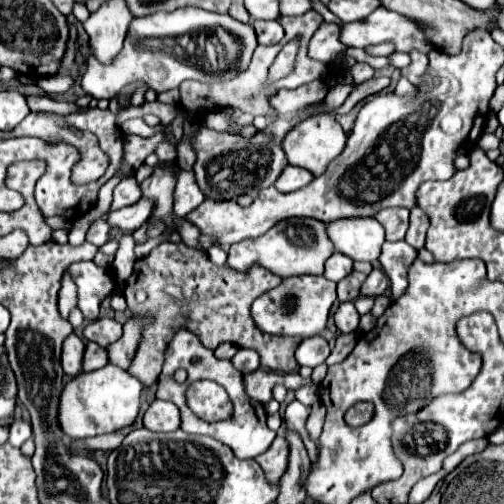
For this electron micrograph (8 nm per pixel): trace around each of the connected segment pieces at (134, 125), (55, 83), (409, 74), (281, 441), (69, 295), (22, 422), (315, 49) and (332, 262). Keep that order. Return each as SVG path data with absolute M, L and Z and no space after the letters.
M133 118L133 120L127 120L127 122L121 126L121 130L123 130L125 134L151 136L151 134L155 134L155 132L164 132L164 126L162 124L156 127L147 126L143 118Z
M55 74L55 76L45 76L41 78L37 84L45 90L45 92L55 92L55 94L61 94L61 92L67 92L71 86L73 86L73 76L69 74Z
M409 52L409 56L411 56L411 64L409 66L405 66L405 68L401 68L401 74L411 82L411 84L419 84L421 82L421 76L425 74L425 70L427 70L427 66L429 66L429 60L427 60L427 56L423 54L423 52Z
M277 436L273 440L273 444L269 446L267 452L263 452L261 456L257 456L257 464L263 468L265 478L269 478L271 484L277 484L281 474L287 470L287 454L289 454L289 446L285 436Z
M65 272L59 290L60 315L63 316L63 318L67 318L73 308L77 308L77 286L75 286L73 278L69 276L69 272Z
M19 418L19 420L13 420L11 424L11 434L9 434L9 444L15 446L15 448L21 448L25 440L31 438L31 424L25 420L25 418Z
M323 22L309 42L309 58L333 64L345 54L345 46L339 42L339 26L335 22Z
M333 252L331 258L325 262L325 278L333 280L333 282L343 280L351 270L353 270L353 260L339 252Z

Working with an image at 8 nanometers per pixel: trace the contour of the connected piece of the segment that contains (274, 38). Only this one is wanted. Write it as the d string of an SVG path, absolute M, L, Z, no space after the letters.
M255 20L253 22L259 44L271 46L283 38L283 26L277 20Z

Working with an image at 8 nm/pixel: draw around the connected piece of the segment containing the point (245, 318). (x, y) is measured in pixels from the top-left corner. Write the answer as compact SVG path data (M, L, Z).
M161 242L157 248L151 250L149 256L139 258L135 262L135 272L127 280L125 292L123 292L125 298L127 298L129 310L135 316L145 316L145 312L149 312L153 316L153 324L149 324L149 328L145 328L145 332L141 332L141 344L137 346L137 356L133 358L133 364L129 366L129 374L137 376L145 390L151 384L155 384L159 380L159 374L161 374L165 346L169 344L169 338L173 338L173 334L181 328L197 334L205 348L215 350L223 342L229 342L229 344L235 344L235 346L241 346L241 348L253 348L253 350L259 352L261 366L265 370L295 372L297 370L295 348L303 338L299 338L299 336L269 336L269 334L261 332L251 318L253 300L259 298L263 292L279 286L279 284L281 284L281 278L273 272L267 272L261 266L251 266L247 272L235 272L229 266L215 266L209 258L205 260L205 256L199 250L193 250L193 248L185 246L183 242L179 242L179 244Z

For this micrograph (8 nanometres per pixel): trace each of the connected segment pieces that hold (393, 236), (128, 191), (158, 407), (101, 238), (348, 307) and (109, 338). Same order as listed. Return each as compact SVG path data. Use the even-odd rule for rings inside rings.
M383 208L381 212L377 212L375 220L383 224L387 240L397 242L405 238L405 232L409 228L409 210L407 208Z
M129 176L125 180L121 180L115 190L113 190L113 202L111 202L111 210L119 210L123 206L131 206L141 198L141 186L135 180L135 176Z
M153 400L143 416L143 426L151 432L173 432L179 428L179 408L167 400Z
M107 214L97 218L97 222L93 222L89 226L89 232L87 232L87 240L95 246L103 246L107 242L107 234L109 234L109 224L107 224Z
M341 302L333 318L335 318L335 326L341 332L355 332L359 326L359 312L355 310L353 302Z
M99 318L95 322L89 322L83 330L83 336L101 348L107 348L109 344L117 342L121 338L121 324L115 322L113 318Z

